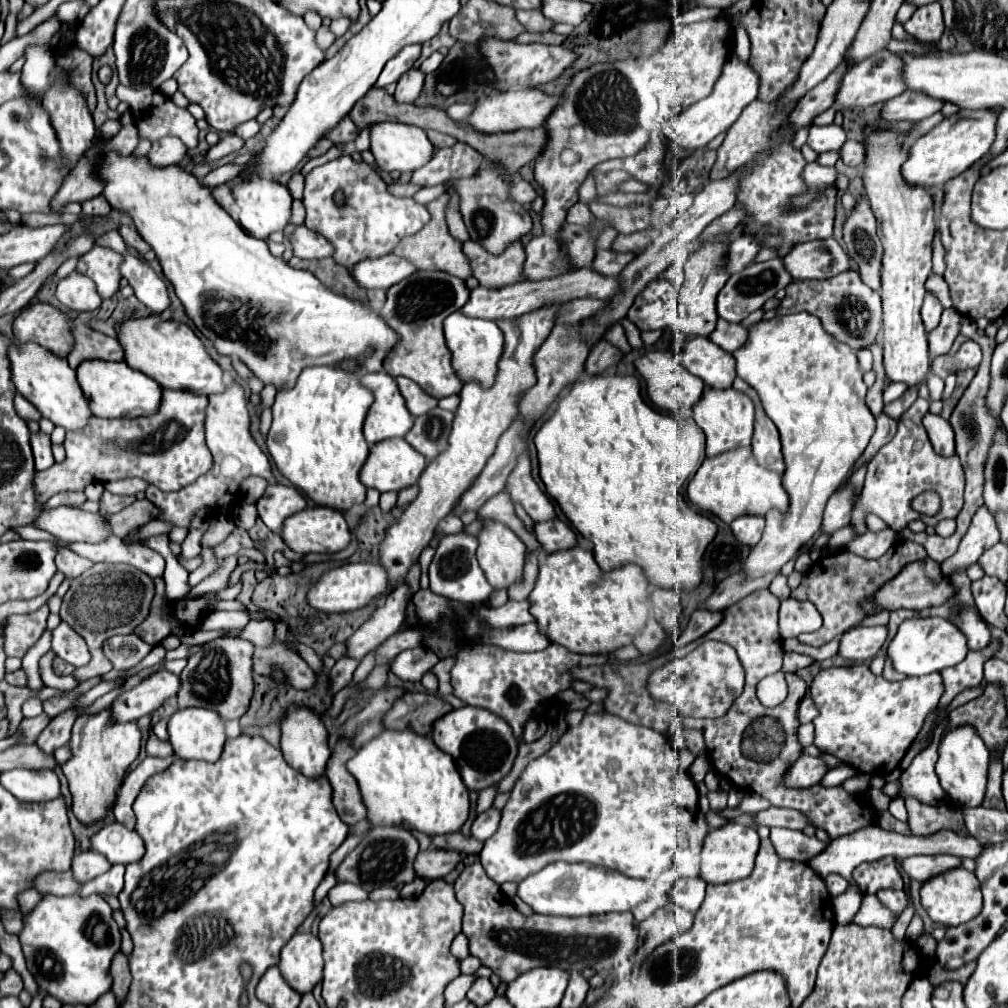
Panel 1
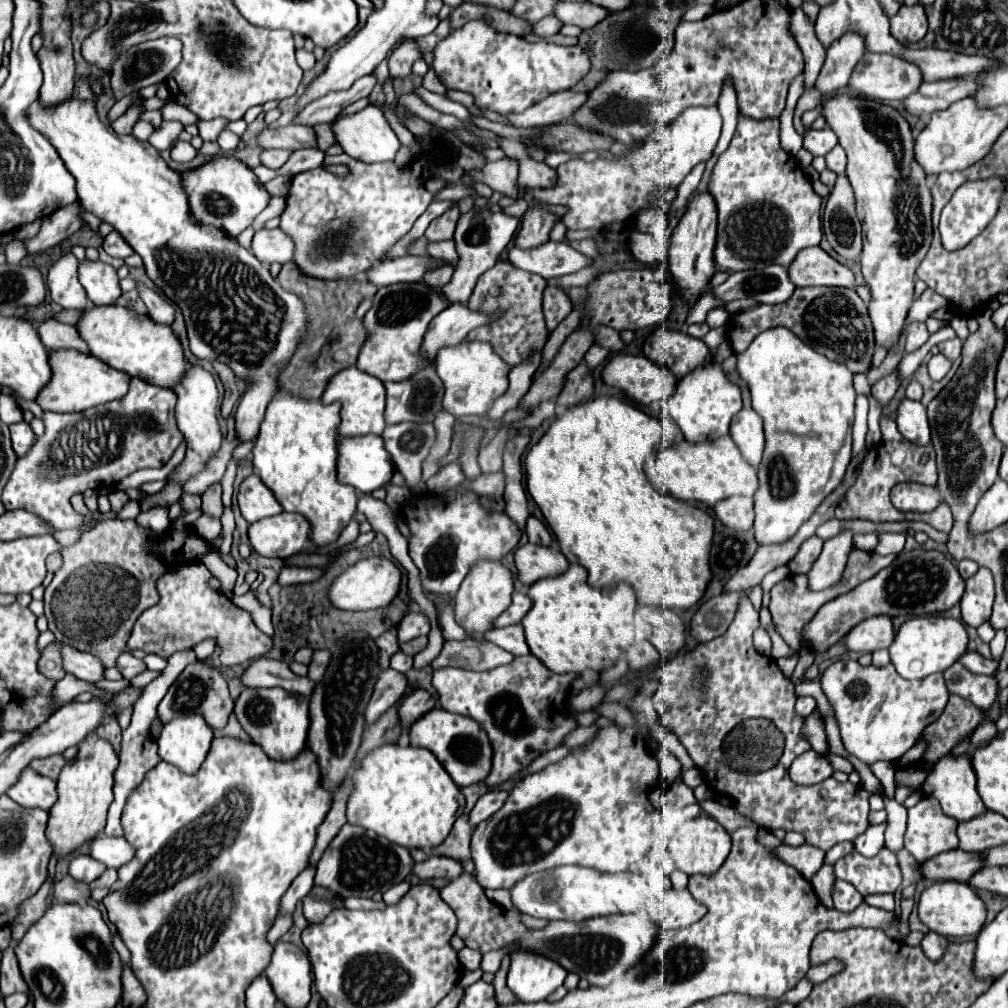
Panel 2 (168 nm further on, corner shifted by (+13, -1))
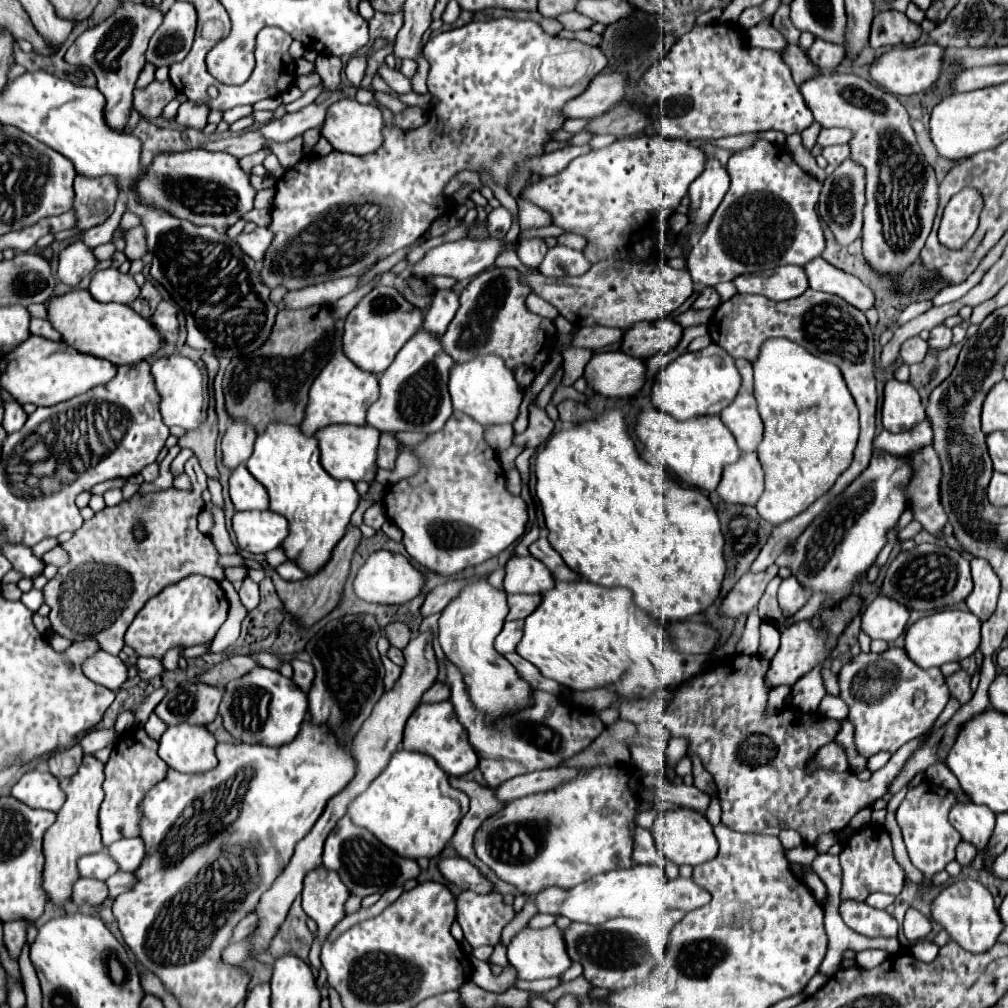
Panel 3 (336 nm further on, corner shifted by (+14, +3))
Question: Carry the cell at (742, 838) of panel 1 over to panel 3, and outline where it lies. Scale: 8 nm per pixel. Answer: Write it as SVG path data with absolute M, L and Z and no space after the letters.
M686 807L672 809L672 811L666 811L666 813L658 813L654 827L652 827L652 835L656 839L658 849L664 853L664 857L670 859L676 865L686 863L686 865L696 867L700 863L714 859L716 853L718 853L718 841L714 837L712 825L706 821L706 817L702 813L686 809Z

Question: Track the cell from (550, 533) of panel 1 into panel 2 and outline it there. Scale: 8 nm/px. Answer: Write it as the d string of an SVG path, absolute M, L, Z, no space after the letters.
M525 543L515 551L515 563L519 569L519 579L523 585L531 585L541 577L551 577L553 573L563 573L569 567L567 557L557 547Z

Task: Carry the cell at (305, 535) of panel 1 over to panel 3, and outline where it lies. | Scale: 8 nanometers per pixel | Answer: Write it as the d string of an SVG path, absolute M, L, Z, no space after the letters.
M238 511L232 517L232 529L238 547L248 553L268 553L288 535L288 521L270 511Z

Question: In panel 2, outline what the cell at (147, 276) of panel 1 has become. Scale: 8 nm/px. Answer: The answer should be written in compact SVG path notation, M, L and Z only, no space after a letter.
M135 281L137 283L137 291L139 291L139 297L143 299L145 307L147 307L147 315L155 321L155 323L165 323L169 325L173 321L173 307L161 297L157 295L153 289L149 289L145 283L141 281Z

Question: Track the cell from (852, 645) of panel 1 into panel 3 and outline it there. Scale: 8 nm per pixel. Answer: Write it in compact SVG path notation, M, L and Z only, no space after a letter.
M880 595L868 605L866 613L862 615L862 631L872 639L892 643L904 633L908 619L910 609L906 605L888 595Z

